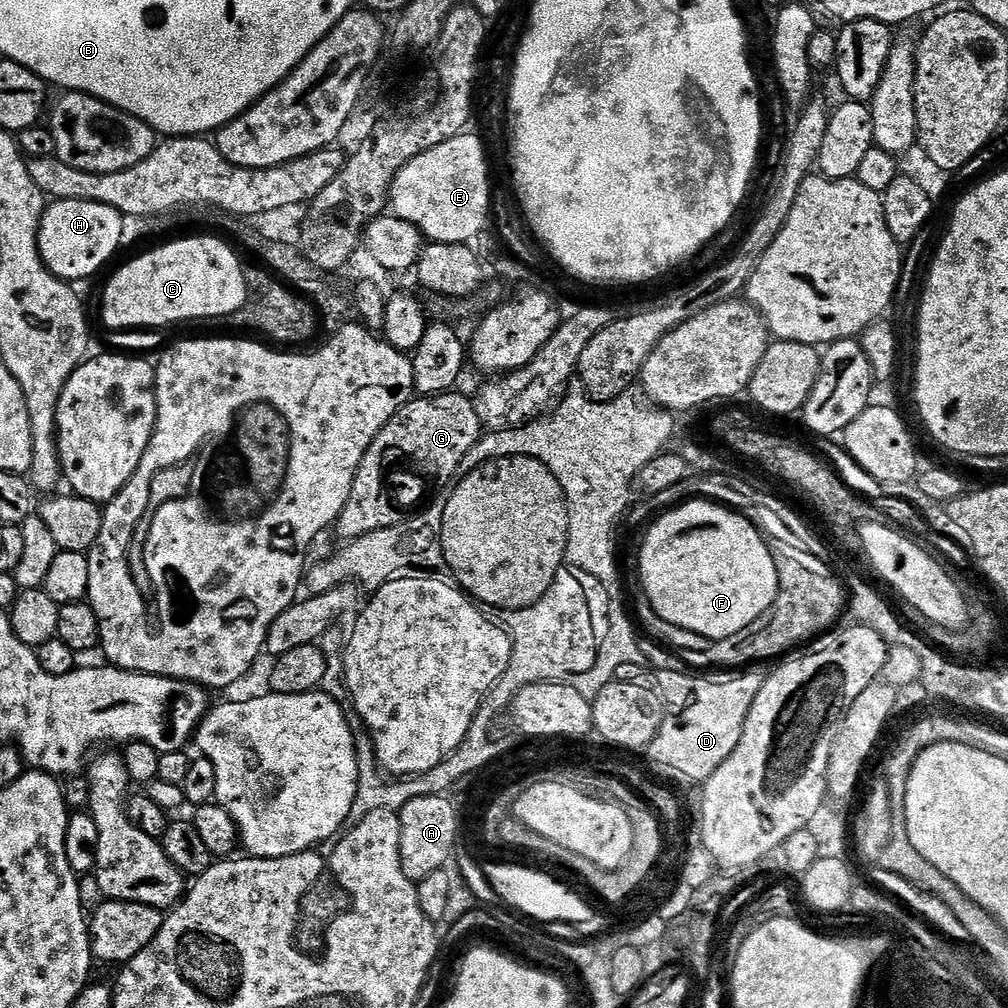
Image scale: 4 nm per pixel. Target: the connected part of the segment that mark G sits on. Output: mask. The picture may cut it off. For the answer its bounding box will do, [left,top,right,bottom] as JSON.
[334,390,482,541]

